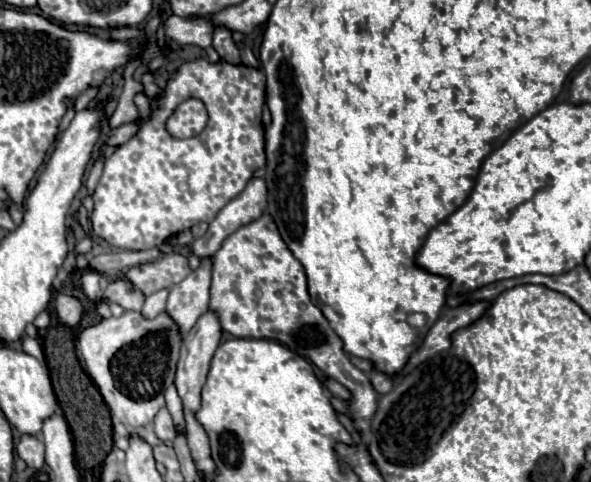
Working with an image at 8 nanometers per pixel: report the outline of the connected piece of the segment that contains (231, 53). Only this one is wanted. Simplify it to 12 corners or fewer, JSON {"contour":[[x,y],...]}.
{"contour":[[216,28],[212,44],[222,60],[240,64],[232,32]]}

